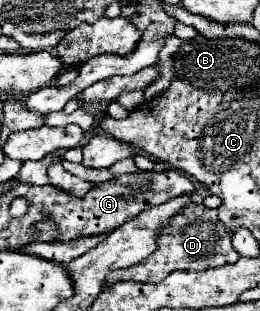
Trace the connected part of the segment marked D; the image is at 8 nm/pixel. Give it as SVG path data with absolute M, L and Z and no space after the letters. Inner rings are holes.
M190 204L186 206L176 218L170 220L170 228L160 234L158 248L154 254L150 254L144 262L134 264L130 268L114 270L106 276L108 284L132 280L132 282L160 282L174 270L184 272L204 272L208 268L218 268L224 264L234 264L240 258L240 254L232 246L232 234L228 228L220 222L216 208L206 208L204 204Z

